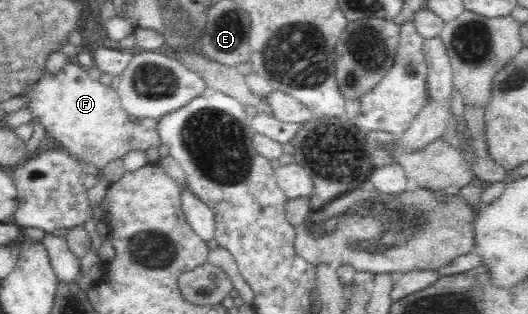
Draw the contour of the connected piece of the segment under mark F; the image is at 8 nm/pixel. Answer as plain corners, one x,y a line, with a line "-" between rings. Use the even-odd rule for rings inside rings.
74,59
55,74
45,69
42,76
36,80
36,84
28,86
20,96
26,97
23,109
27,109
31,115
30,125
37,122
42,125
46,133
41,148
44,148
44,144
54,146
92,164
98,170
112,161
122,159
132,150
146,151
150,147
158,147
162,144
156,131
155,119
138,118
128,114
120,106
120,96
112,87
92,80
88,75
88,69
78,65

